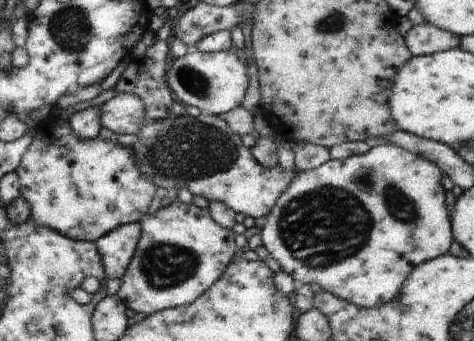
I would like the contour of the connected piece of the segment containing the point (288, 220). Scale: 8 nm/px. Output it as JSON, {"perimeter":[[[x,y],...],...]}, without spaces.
{"perimeter":[[[378,145],[370,148],[365,154],[353,155],[341,160],[329,159],[321,166],[314,169],[297,171],[296,177],[289,183],[284,194],[278,198],[272,210],[265,215],[265,224],[260,229],[259,238],[261,244],[266,248],[280,270],[286,272],[294,281],[300,283],[317,284],[323,291],[342,298],[345,302],[350,302],[356,307],[372,309],[393,300],[400,291],[409,271],[413,270],[420,262],[428,261],[448,252],[451,246],[452,236],[450,233],[450,222],[448,211],[445,209],[446,190],[441,187],[441,170],[427,159],[407,152],[393,145]]]}

